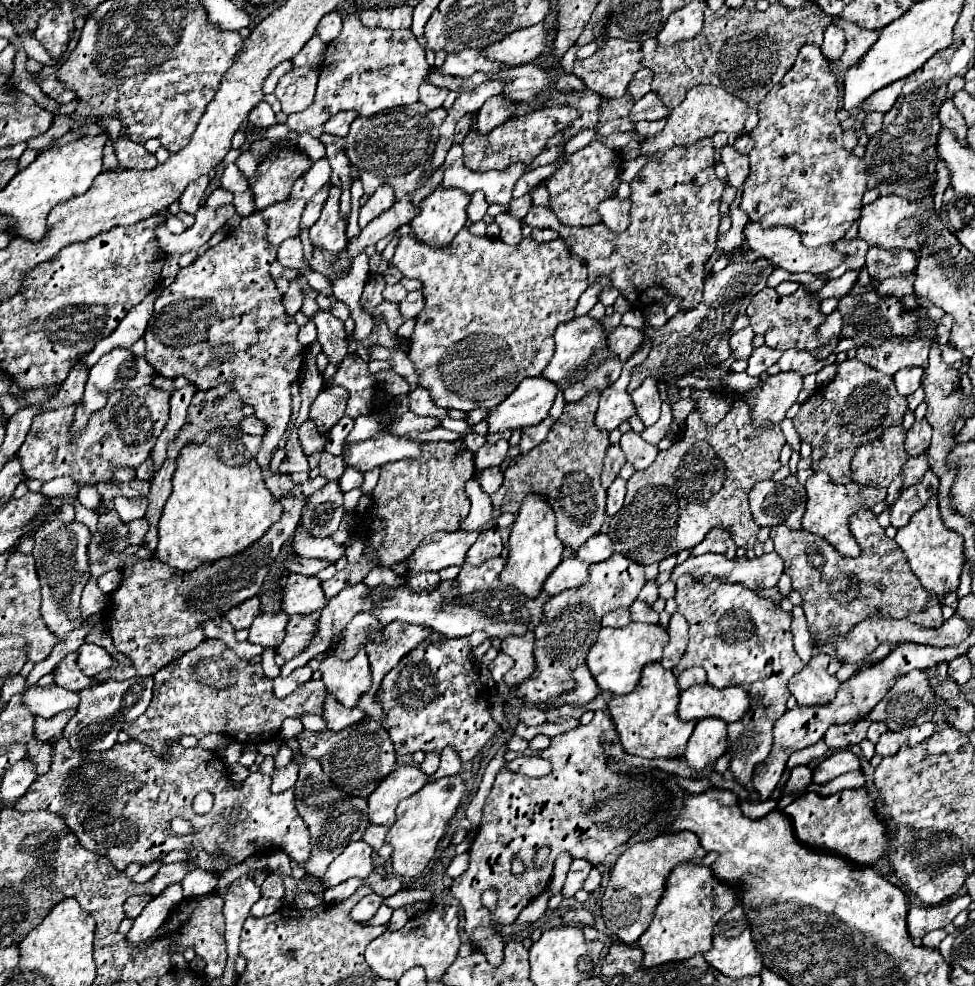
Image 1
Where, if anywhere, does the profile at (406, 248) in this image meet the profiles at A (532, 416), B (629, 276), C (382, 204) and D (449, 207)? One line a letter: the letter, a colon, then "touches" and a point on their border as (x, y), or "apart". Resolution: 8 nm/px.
A: touches (514, 388)
B: touches (576, 256)
C: apart
D: touches (434, 246)

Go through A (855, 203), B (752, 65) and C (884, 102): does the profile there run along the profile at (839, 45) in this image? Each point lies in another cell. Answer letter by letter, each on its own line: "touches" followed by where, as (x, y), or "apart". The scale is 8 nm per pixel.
A: touches (823, 54)
B: touches (823, 33)
C: apart

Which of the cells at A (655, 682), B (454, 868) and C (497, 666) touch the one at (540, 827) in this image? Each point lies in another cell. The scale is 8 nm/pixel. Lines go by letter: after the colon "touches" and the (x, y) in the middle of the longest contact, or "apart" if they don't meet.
A: touches (612, 723)
B: touches (466, 868)
C: apart

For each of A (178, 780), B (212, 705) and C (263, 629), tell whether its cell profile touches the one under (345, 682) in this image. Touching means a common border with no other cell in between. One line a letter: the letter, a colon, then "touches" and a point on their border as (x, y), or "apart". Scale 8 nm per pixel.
A: apart
B: touches (324, 685)
C: apart

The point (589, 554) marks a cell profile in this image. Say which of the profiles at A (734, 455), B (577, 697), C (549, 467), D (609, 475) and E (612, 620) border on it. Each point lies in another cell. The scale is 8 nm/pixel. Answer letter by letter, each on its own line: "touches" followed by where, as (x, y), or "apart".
A: touches (611, 541)
B: touches (603, 560)
C: touches (585, 542)
D: apart
E: apart

